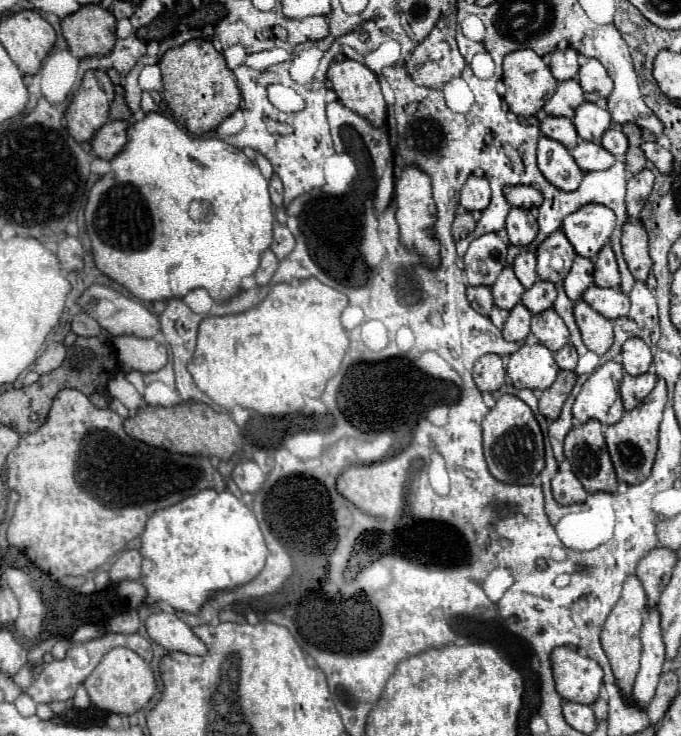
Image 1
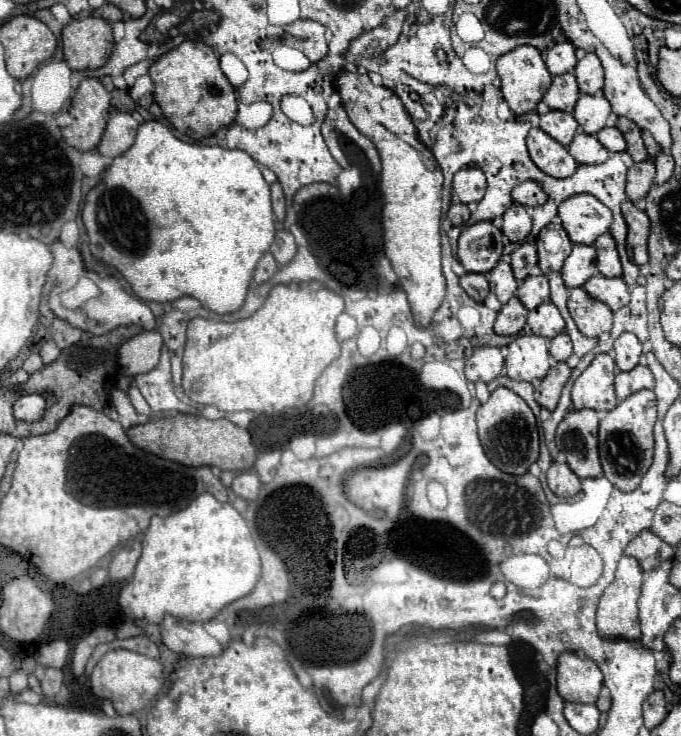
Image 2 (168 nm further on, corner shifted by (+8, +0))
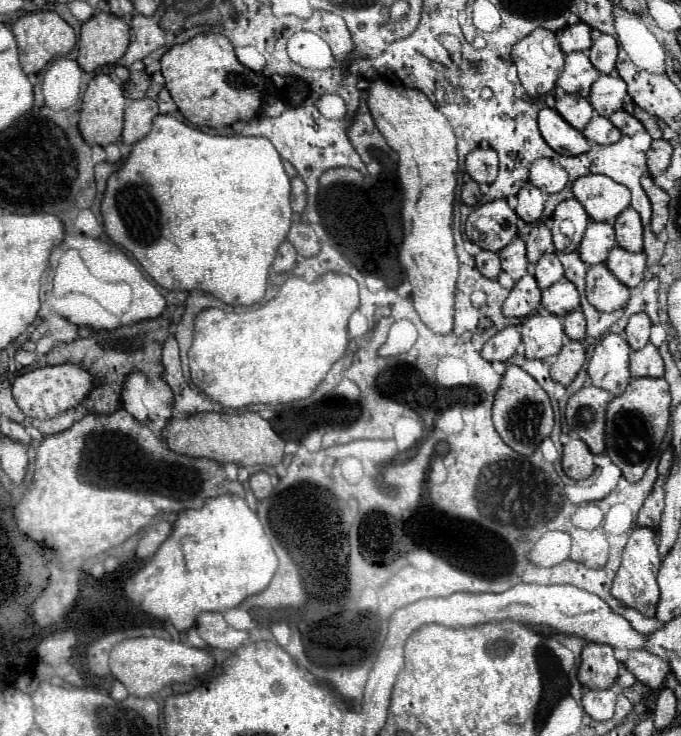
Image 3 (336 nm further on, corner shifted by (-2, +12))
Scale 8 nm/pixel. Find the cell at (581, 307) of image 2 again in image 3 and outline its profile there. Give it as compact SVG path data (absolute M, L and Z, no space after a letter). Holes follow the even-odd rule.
M605 264L587 270L587 300L601 312L613 312L627 304L631 290L619 282Z

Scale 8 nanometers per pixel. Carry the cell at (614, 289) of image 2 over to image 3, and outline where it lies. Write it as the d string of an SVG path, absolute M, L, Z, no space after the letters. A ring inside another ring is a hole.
M615 246L609 252L607 268L629 288L637 286L643 280L643 272L647 268L645 252L627 252L621 246Z

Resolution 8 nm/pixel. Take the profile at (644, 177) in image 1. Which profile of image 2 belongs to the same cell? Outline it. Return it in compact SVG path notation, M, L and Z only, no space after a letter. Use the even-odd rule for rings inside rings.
M645 160L645 162L637 162L629 168L627 174L627 186L625 186L625 194L629 200L633 200L633 204L637 204L641 198L647 196L651 182L655 178L655 166L653 162Z

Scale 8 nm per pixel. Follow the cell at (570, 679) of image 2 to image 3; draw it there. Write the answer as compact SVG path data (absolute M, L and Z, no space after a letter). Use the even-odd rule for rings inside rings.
M589 642L581 652L579 682L587 688L611 688L617 680L619 662L613 648L605 644Z

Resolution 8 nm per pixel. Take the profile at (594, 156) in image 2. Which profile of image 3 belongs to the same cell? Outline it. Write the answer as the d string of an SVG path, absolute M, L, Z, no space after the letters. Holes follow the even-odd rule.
M595 114L591 120L589 120L589 124L587 124L587 128L583 130L583 134L585 134L585 138L589 140L589 142L595 142L595 144L613 144L613 142L617 142L619 138L621 138L621 132L611 124L611 120L609 118L605 118L605 116L599 116L599 114Z

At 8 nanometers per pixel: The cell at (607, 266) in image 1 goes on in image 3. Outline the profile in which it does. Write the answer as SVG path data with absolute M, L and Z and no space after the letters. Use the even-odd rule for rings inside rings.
M627 208L623 210L617 220L613 222L615 232L617 232L617 242L621 248L629 252L641 252L643 250L643 226L641 226L641 216L633 210Z

